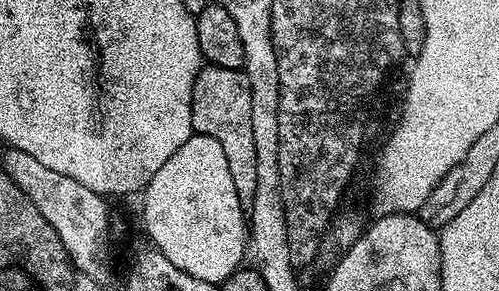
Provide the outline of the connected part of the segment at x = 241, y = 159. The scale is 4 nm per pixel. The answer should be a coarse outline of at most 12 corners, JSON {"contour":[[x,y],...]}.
{"contour":[[202,65],[194,134],[219,140],[239,204],[255,204],[251,84],[244,69]]}

